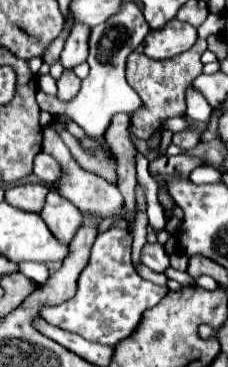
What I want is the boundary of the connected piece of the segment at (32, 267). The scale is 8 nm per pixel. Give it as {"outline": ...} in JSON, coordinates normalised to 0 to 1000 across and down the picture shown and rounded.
{"outline":[[[123,714],[123,719],[79,719],[79,741],[123,752],[140,768],[158,774],[193,774],[211,763],[211,730],[193,719],[158,719],[158,714]]]}

